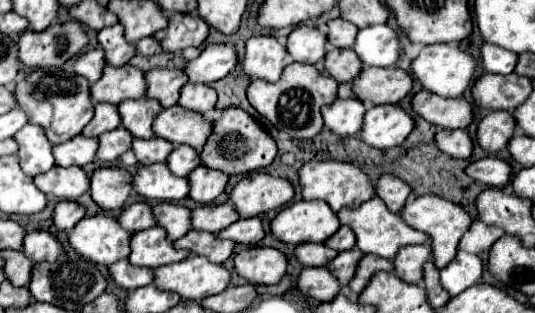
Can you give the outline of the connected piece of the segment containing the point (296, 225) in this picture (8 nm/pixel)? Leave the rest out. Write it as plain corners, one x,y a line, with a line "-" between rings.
322,201
292,203
270,221
272,235
290,245
322,243
326,237
334,235
338,227
336,213

